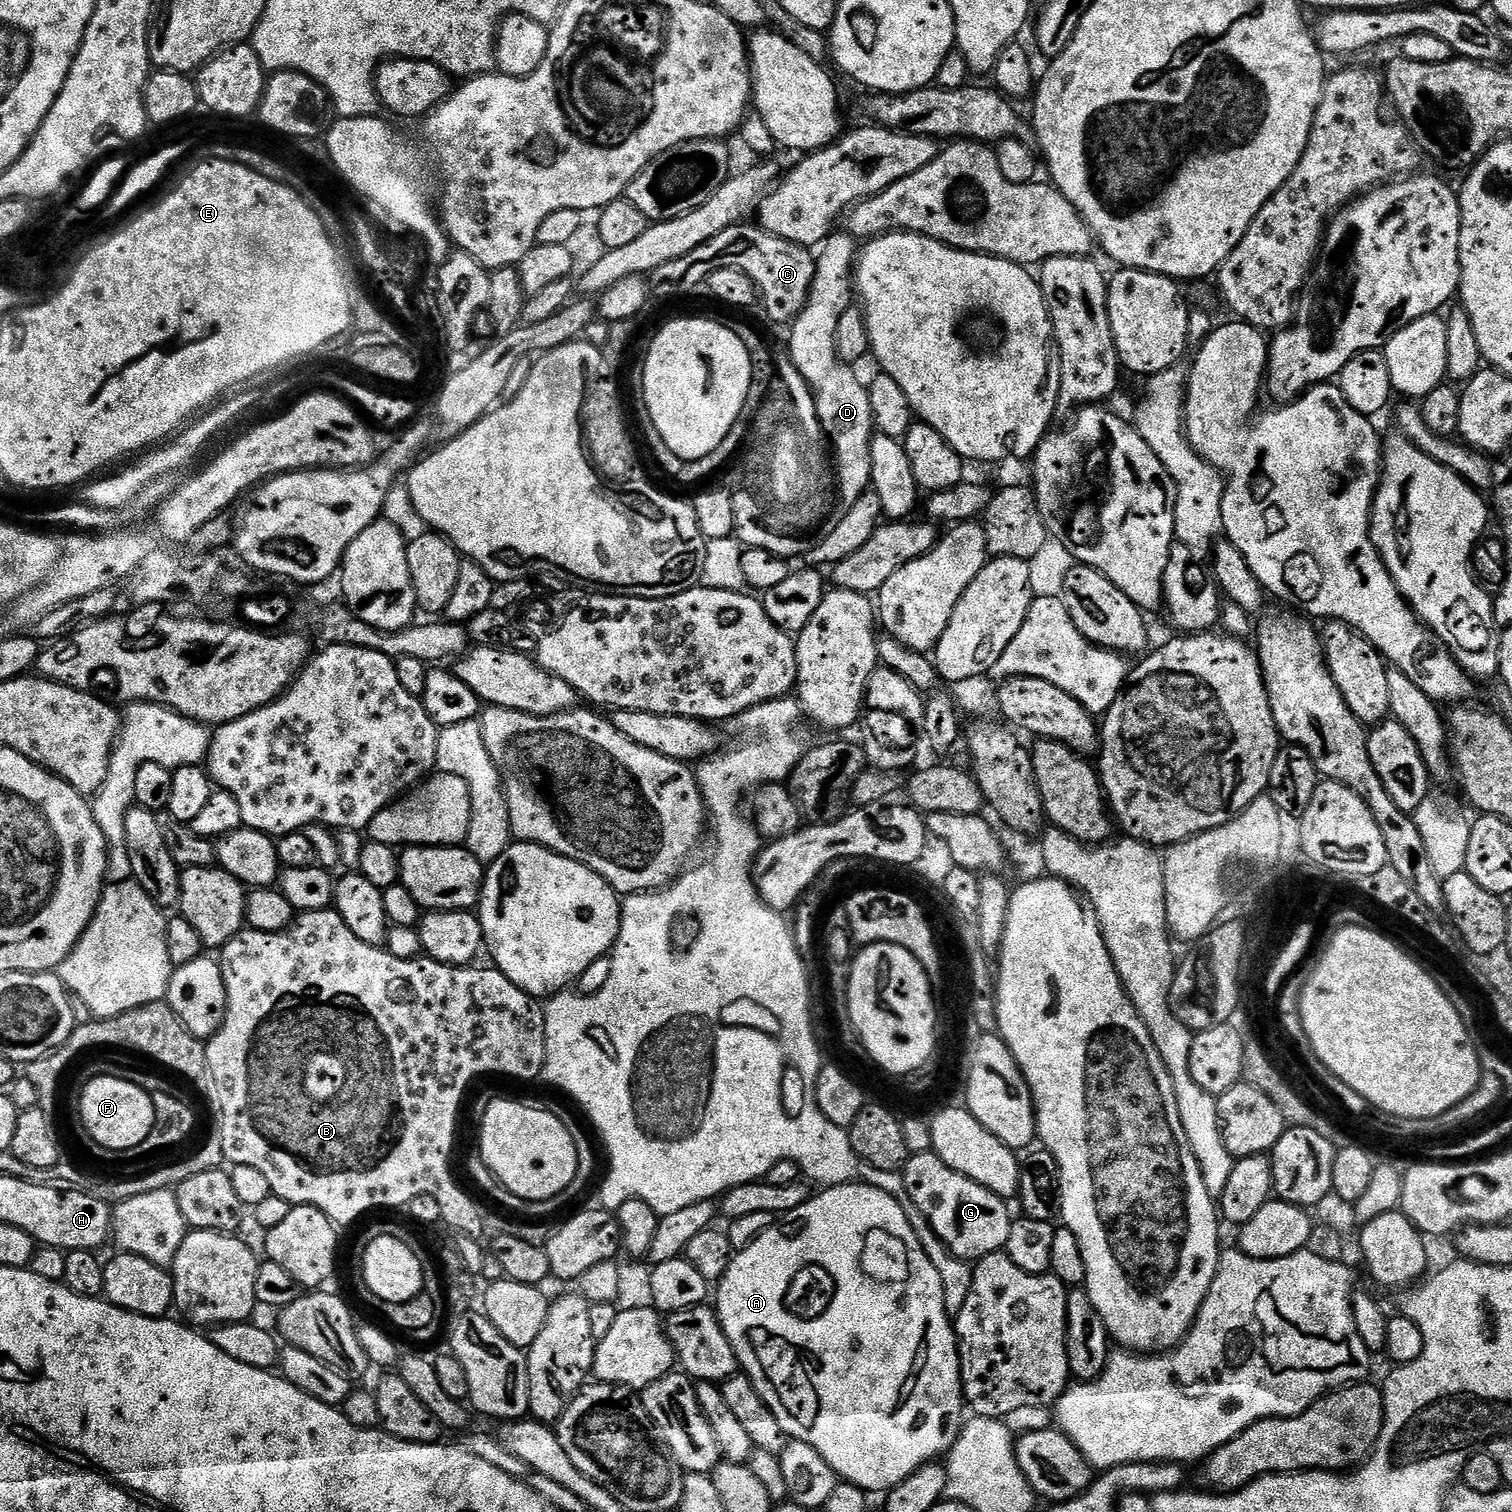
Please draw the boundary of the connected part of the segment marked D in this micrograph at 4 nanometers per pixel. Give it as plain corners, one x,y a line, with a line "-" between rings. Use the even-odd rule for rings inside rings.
833,234
824,241
816,256
816,273
812,289
805,302
803,310
791,321
792,337
788,340
786,351
791,356
798,373
808,384
812,395
816,399
816,416
823,429
826,440
832,443
831,451
834,453
834,466
841,470
836,476
843,476
845,483
845,500
849,504
858,502
864,492
869,491
872,483
870,474
870,446
874,435
872,411
870,410
870,394
865,381
856,377
857,369
853,365
844,363
838,354
836,345
836,331
838,322
846,310
854,304
854,269
858,259
858,244
847,234

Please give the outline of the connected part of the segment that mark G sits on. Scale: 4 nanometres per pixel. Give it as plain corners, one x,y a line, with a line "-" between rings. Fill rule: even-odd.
935,1152
909,1155
902,1175
908,1191
907,1199
912,1200
911,1207
922,1210
930,1226
934,1226
934,1234
942,1238
959,1260
975,1262
1007,1245
1014,1219
1013,1213
1008,1213
1009,1205
990,1190
978,1186
978,1182
958,1174
958,1170
950,1170

